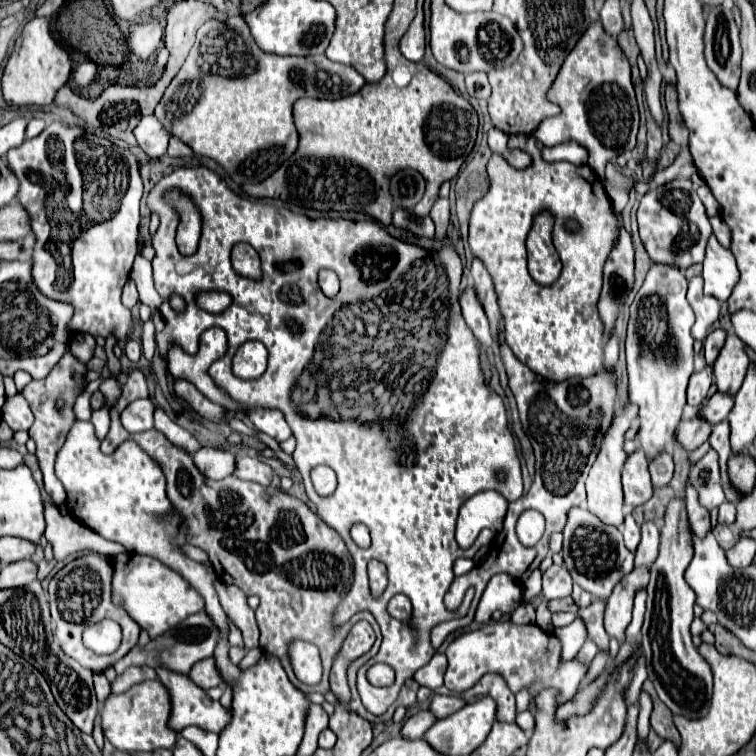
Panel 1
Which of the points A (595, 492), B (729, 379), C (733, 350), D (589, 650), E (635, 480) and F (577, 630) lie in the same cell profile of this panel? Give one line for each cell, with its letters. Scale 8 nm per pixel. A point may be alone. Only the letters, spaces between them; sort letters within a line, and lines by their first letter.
A
B C
D
E
F

